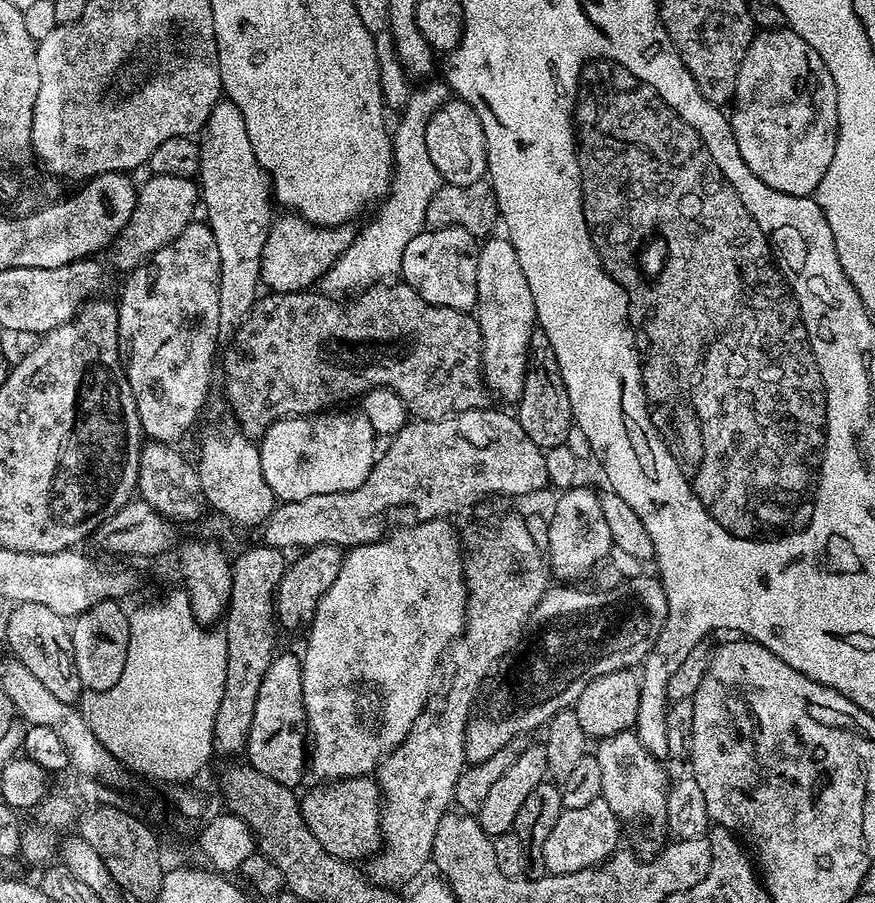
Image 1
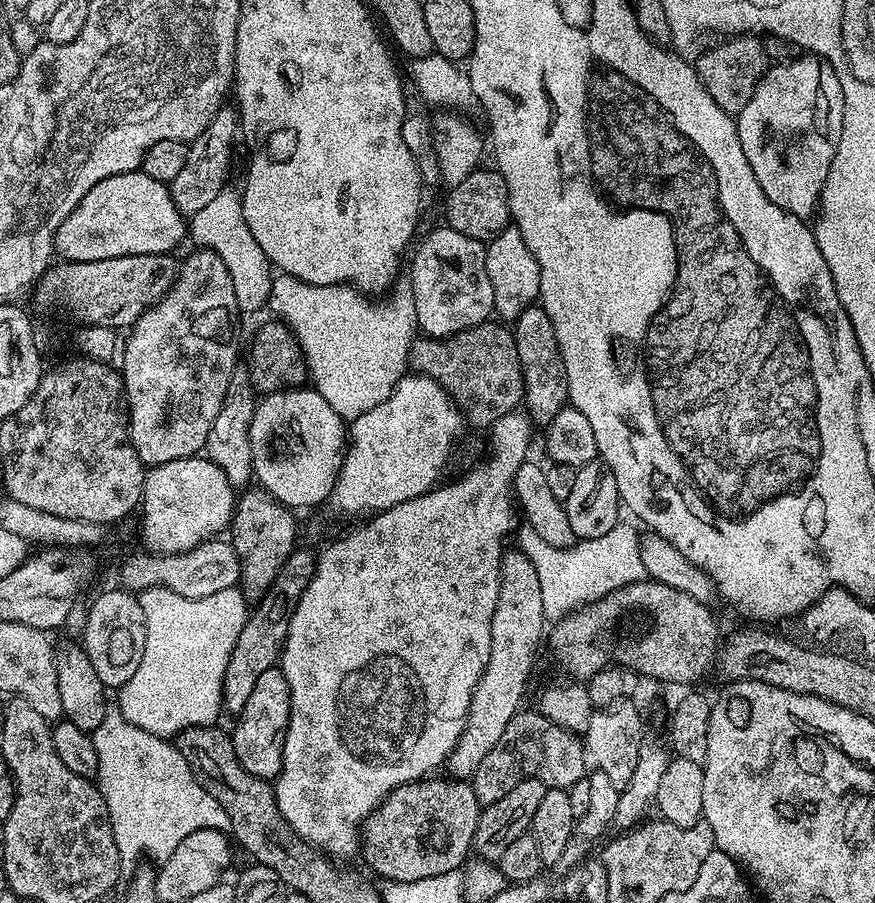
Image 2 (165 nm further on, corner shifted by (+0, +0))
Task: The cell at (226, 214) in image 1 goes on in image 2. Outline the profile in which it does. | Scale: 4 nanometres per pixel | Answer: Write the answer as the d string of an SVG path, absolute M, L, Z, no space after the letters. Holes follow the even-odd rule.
M237 366L230 378L230 384L226 386L226 398L222 398L222 406L218 410L218 418L210 426L210 434L206 438L203 451L209 460L213 460L226 474L226 478L232 483L233 489L244 490L253 483L252 451L250 450L250 426L256 413L258 403L257 393L248 380L248 369Z

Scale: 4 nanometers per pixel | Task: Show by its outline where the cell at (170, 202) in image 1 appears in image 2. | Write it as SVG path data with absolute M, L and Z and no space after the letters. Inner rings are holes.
M225 106L218 110L218 114L214 114L210 126L206 126L206 130L202 130L202 134L198 134L198 138L188 144L186 166L182 166L178 178L174 178L170 185L174 206L178 206L185 218L191 218L198 210L204 209L229 183L228 167L232 164L232 139L238 136L240 131L239 111L235 107Z

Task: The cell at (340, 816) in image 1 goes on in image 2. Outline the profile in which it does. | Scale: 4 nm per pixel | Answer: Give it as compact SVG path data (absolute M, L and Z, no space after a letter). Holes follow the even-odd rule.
M432 779L411 780L398 786L364 821L360 852L378 877L415 882L457 871L469 859L482 805L467 779Z

